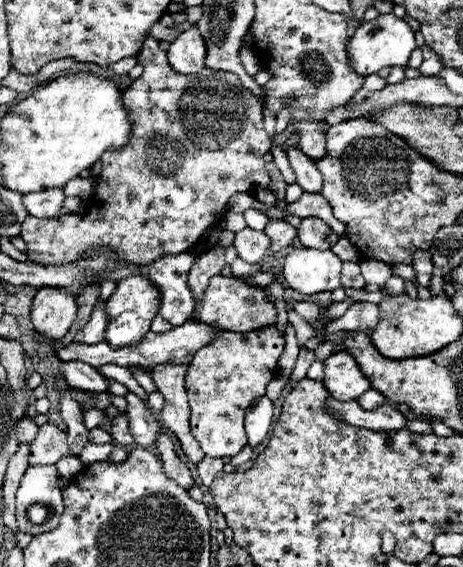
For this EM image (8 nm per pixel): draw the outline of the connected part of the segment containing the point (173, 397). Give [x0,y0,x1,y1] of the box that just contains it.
[152,363,204,465]

